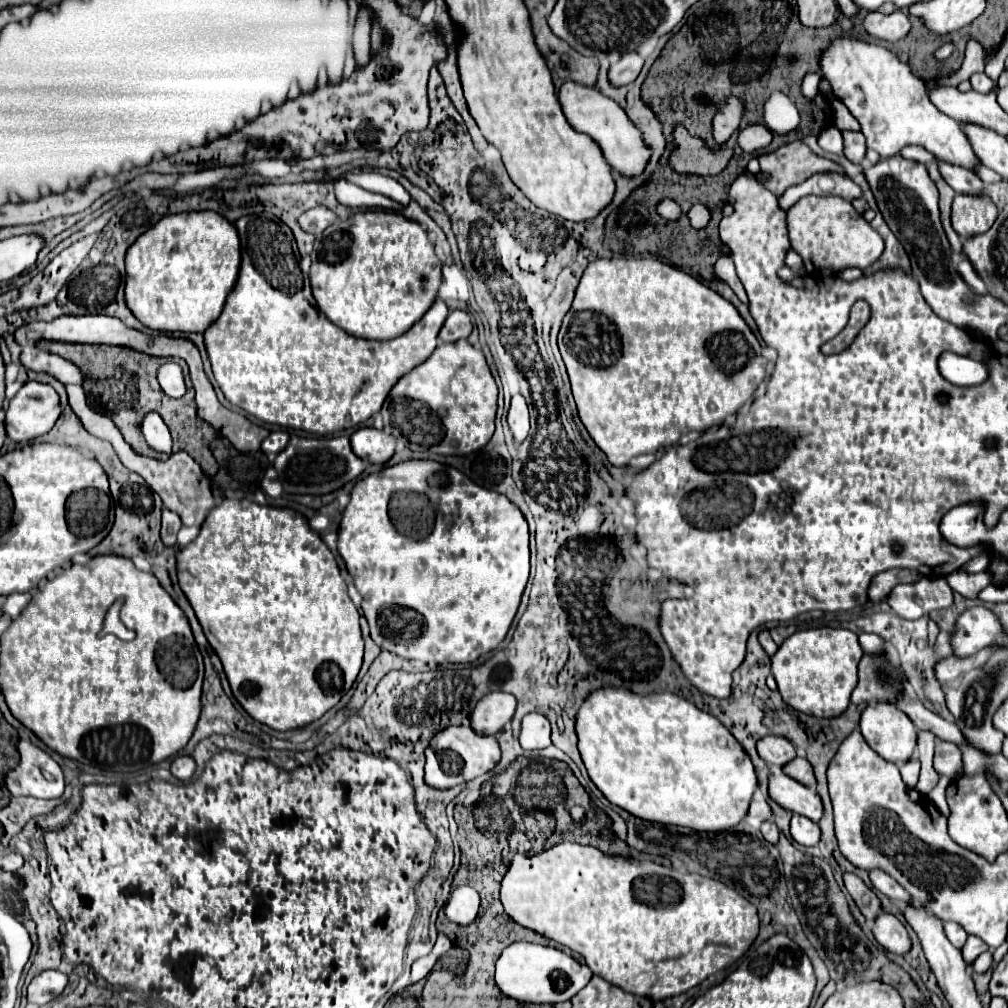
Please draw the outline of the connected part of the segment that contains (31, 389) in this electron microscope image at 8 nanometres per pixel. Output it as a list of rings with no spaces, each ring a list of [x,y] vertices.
[[[26,382],[6,410],[6,434],[14,442],[34,440],[50,432],[60,414],[60,396],[50,384]]]

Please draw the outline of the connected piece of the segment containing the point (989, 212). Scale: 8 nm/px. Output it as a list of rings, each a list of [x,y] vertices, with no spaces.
[[[958,194],[952,204],[952,228],[960,234],[960,238],[968,240],[970,236],[984,234],[996,220],[996,206],[988,196],[970,198]]]

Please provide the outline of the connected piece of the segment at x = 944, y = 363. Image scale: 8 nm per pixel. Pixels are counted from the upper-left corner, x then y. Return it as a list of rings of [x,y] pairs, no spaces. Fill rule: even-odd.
[[[944,352],[938,360],[938,368],[940,374],[956,384],[956,386],[974,386],[974,384],[982,384],[988,380],[990,370],[984,362],[968,358],[968,356],[960,356],[960,354],[952,354],[952,352]]]

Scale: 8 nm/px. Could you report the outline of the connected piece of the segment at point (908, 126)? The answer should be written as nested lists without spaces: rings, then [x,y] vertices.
[[[834,40],[820,60],[822,76],[832,84],[834,94],[850,108],[854,118],[862,124],[862,134],[870,150],[876,150],[880,158],[892,158],[900,154],[904,146],[918,144],[928,152],[952,166],[976,172],[980,166],[966,132],[942,114],[928,98],[924,80],[916,78],[908,64],[900,62],[890,50],[866,44],[862,40]]]

